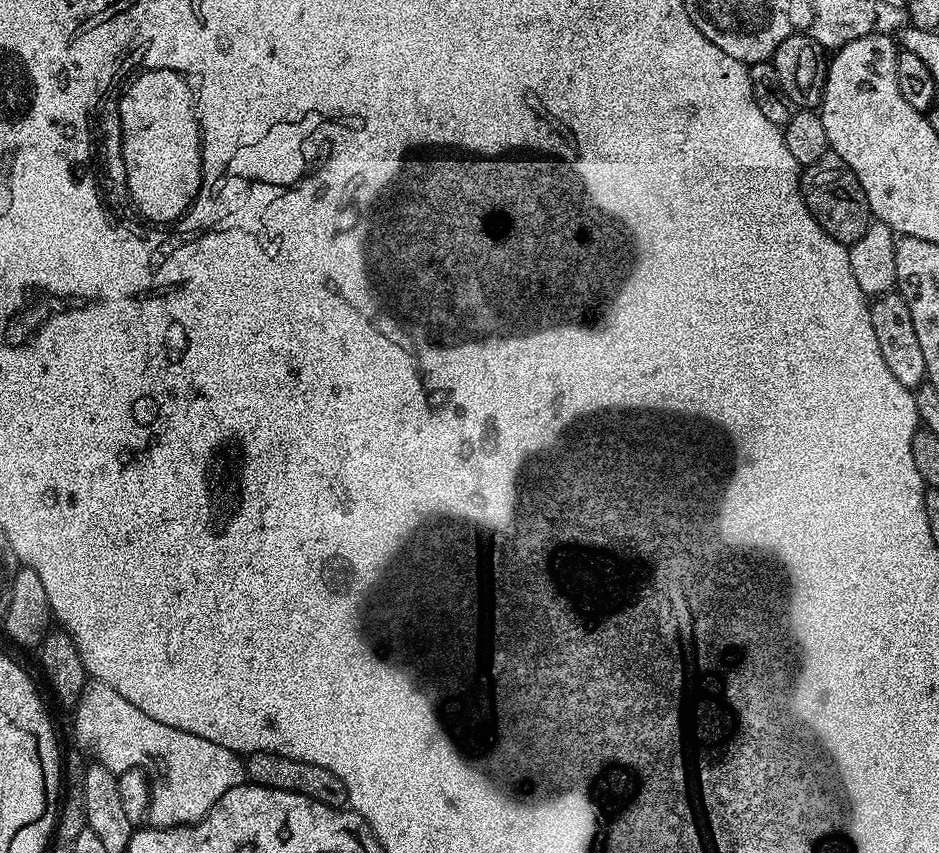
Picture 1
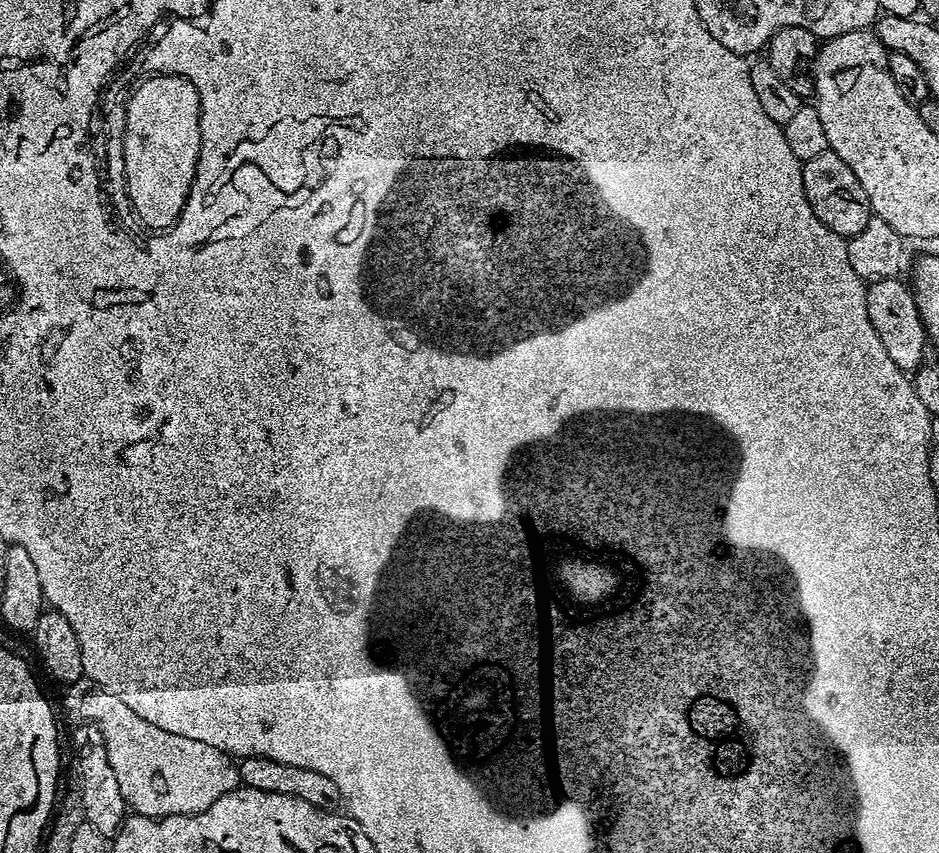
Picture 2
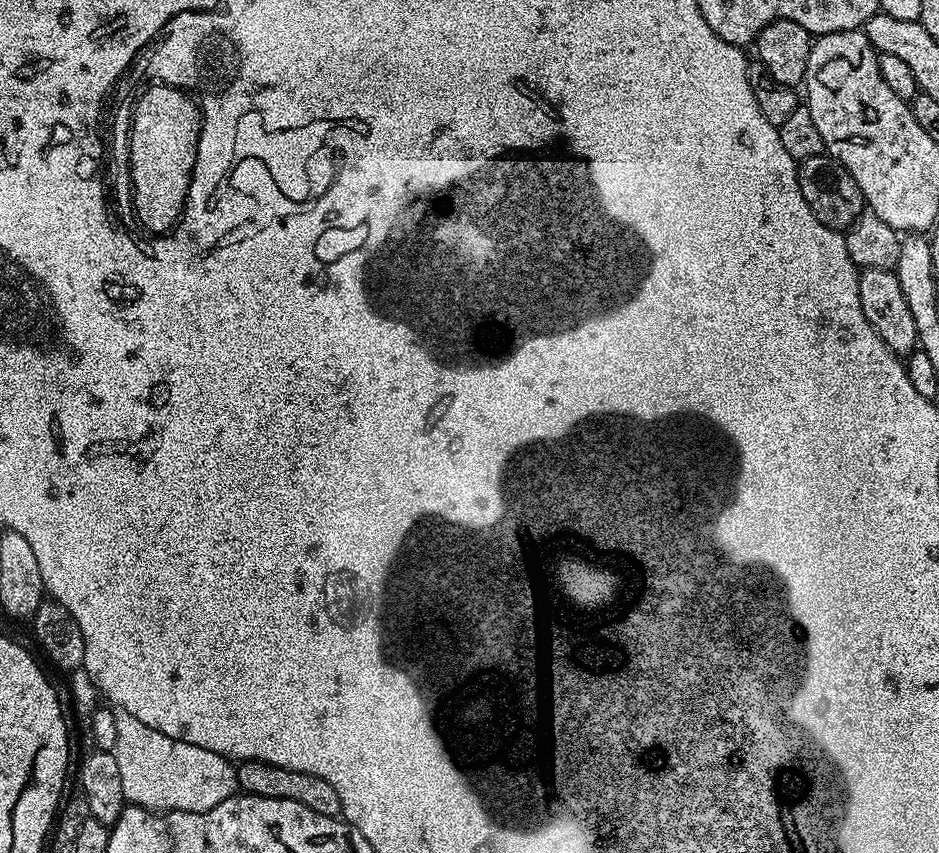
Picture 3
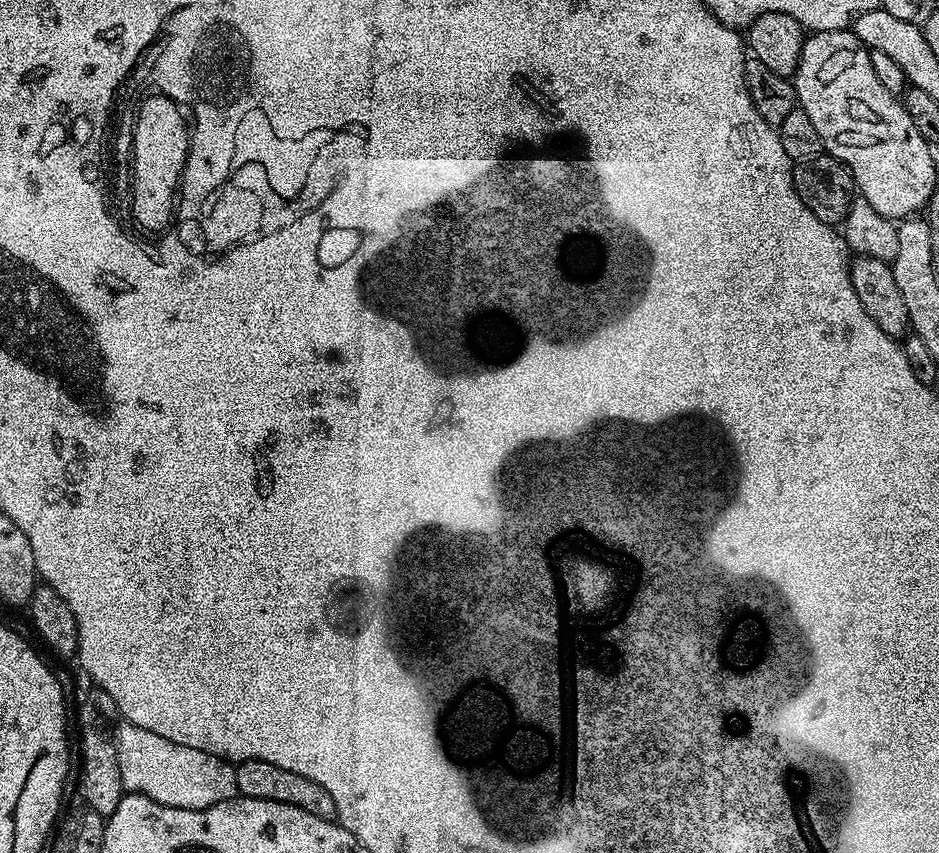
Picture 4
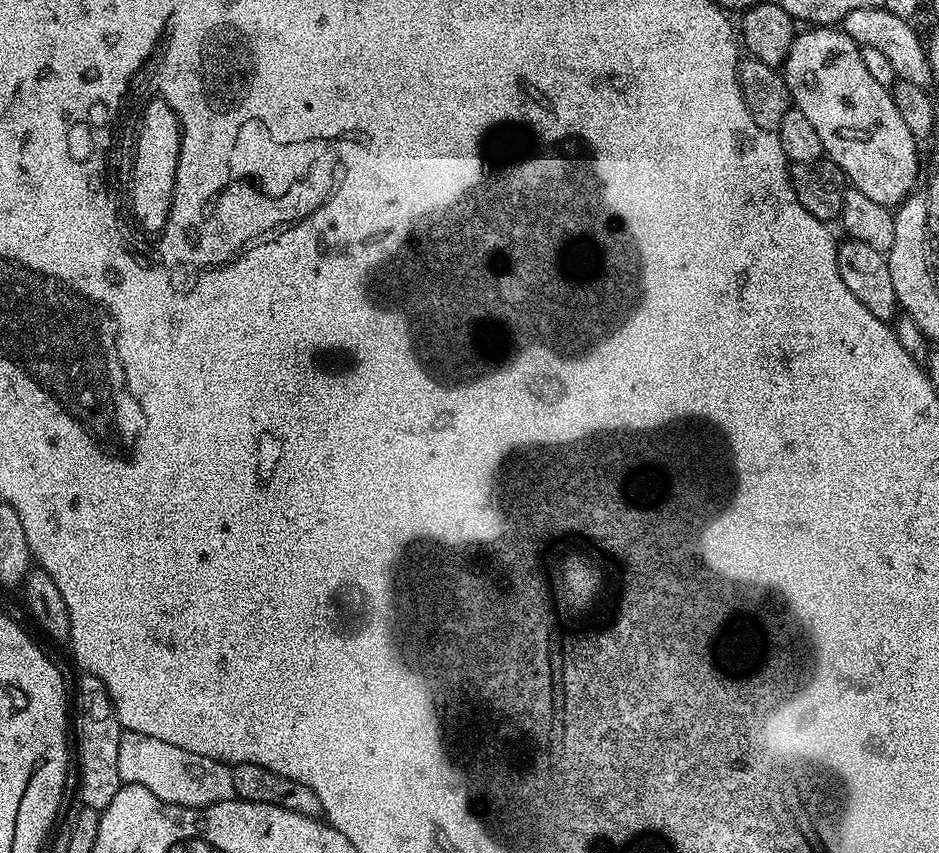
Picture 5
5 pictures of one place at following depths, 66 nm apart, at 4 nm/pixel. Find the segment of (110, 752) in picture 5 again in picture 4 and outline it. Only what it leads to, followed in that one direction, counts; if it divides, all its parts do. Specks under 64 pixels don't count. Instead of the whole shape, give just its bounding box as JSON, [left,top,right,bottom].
[80,686,126,818]

